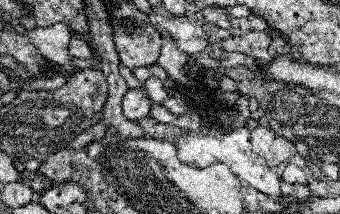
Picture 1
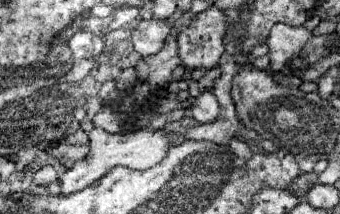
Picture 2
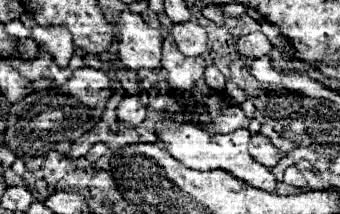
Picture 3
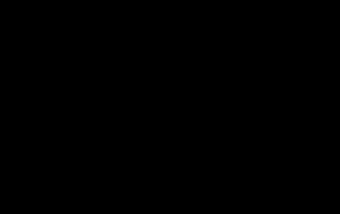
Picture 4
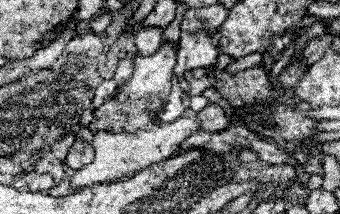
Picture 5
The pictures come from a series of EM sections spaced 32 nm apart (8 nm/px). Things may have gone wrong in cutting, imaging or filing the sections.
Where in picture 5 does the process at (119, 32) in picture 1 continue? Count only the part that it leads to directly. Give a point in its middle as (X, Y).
(198, 51)

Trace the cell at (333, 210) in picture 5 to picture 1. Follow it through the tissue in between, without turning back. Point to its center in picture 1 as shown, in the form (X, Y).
(12, 196)

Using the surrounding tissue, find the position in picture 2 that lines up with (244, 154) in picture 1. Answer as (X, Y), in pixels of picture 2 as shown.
(95, 154)

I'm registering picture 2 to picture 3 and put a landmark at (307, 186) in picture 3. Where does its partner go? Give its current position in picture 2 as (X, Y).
(32, 186)

